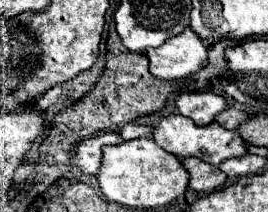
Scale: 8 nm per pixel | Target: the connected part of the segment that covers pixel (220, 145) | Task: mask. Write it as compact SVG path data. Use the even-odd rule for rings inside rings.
M169 115L169 117L163 117L161 123L153 129L153 141L157 145L161 145L165 151L177 155L179 159L187 159L187 157L197 157L205 163L211 163L211 165L219 165L223 163L225 159L231 159L231 157L241 157L247 153L247 143L243 141L243 137L237 133L237 131L231 131L231 129L225 129L221 127L217 121L213 121L211 125L205 125L205 127L199 127L195 123L191 123L191 119L183 117L183 115Z

